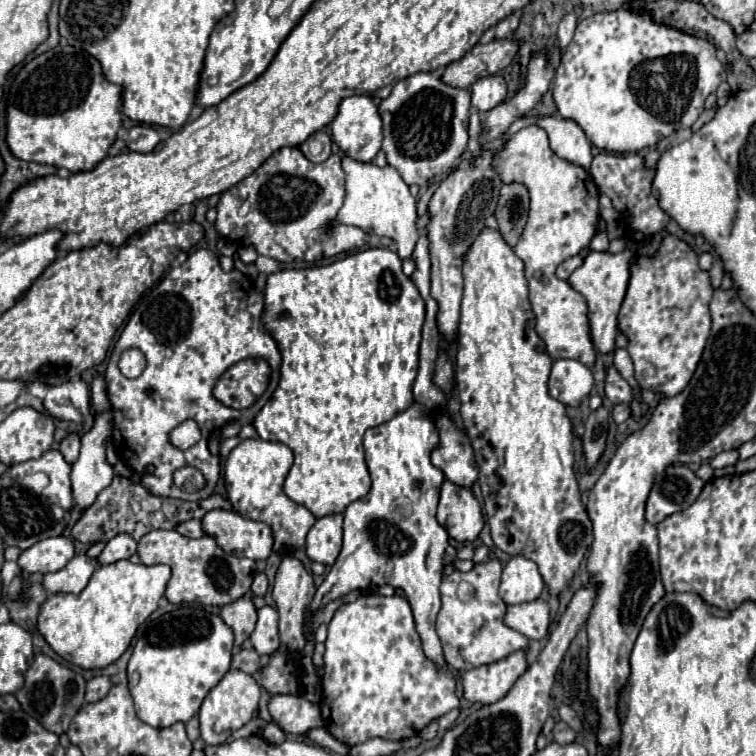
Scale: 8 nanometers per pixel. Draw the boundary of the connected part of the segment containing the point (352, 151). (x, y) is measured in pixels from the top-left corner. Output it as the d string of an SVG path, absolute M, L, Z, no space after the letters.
M369 95L345 97L339 103L339 109L331 123L331 129L333 129L333 141L339 145L339 149L357 161L373 161L381 149L383 123L381 123L381 115L377 109L377 101Z

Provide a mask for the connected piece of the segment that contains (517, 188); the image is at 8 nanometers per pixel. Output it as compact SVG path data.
M509 183L501 189L501 197L497 203L497 223L499 231L509 247L515 247L519 241L523 227L527 223L529 211L529 191L521 183Z

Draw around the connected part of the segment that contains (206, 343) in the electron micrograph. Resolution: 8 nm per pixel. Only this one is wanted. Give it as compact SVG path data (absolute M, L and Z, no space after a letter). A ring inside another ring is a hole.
M199 249L191 253L185 263L173 267L163 281L141 297L111 351L105 377L107 395L115 405L113 447L117 455L125 459L123 463L133 463L131 469L141 475L143 487L147 487L153 495L167 495L183 501L211 497L221 471L221 457L213 455L207 447L211 431L237 419L243 423L253 421L257 411L262 409L277 388L278 380L270 380L264 394L247 411L223 407L223 403L213 397L213 387L223 371L247 357L267 359L269 367L279 373L281 353L261 323L263 293L255 289L237 289L237 293L231 293L233 287L239 287L239 281L241 275L237 271L221 271L219 259L213 251ZM131 347L141 349L147 359L147 367L137 379L123 377L117 367L121 353ZM185 419L197 421L201 439L187 451L181 451L171 445L169 433ZM185 463L191 463L191 467L199 469L207 477L205 489L185 493L173 485L173 471L185 467ZM147 465L155 465L155 471L145 473Z

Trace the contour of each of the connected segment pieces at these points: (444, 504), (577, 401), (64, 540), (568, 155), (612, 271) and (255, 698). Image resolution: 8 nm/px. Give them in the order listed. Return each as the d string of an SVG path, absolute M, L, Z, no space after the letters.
M445 479L441 487L437 521L455 541L475 541L483 529L483 515L473 491Z
M557 359L549 377L549 395L563 405L579 407L593 387L593 373L575 359Z
M51 537L35 543L35 547L29 547L19 557L19 567L23 573L53 573L63 569L71 559L75 557L75 543L69 537Z
M529 115L515 121L507 135L517 133L519 129L527 125L537 125L547 131L551 149L561 157L575 165L581 165L583 169L589 169L591 165L591 143L587 141L583 129L573 119L563 119L559 115Z
M589 251L583 259L583 265L573 271L569 283L575 291L579 291L589 305L589 321L591 321L591 339L601 353L609 353L615 349L617 335L617 313L625 299L627 283L629 283L629 267L631 267L631 251L609 253L609 251Z
M229 669L227 675L207 693L201 709L199 709L199 723L201 723L201 739L207 745L221 745L227 741L227 737L241 729L255 713L257 705L259 705L259 695L261 689L257 685L257 681L239 671L239 669Z

